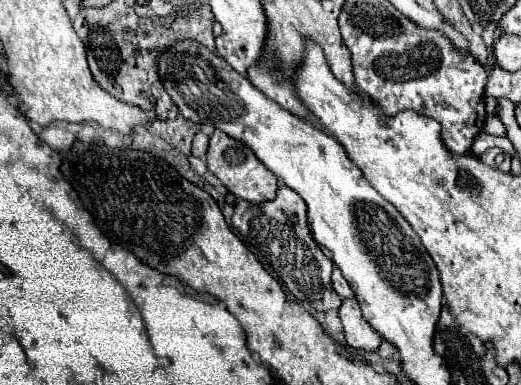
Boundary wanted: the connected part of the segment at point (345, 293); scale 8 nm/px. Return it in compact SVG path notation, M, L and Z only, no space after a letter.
M334 269L334 273L332 273L332 283L334 283L334 291L336 291L342 299L352 299L352 297L354 297L350 285L344 281L344 277L342 277L342 273L340 273L338 269Z

